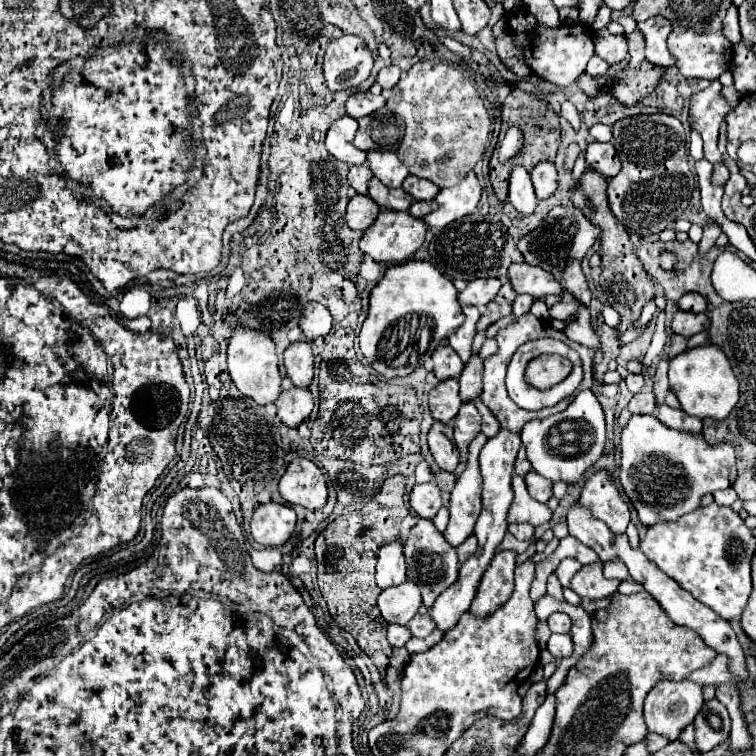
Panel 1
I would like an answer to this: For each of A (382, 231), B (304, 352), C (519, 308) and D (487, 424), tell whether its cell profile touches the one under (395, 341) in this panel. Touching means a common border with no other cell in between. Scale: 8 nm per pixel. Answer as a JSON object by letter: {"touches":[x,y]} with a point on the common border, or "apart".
{"A":{"touches":[401,262]},"B":"apart","C":"apart","D":"apart"}

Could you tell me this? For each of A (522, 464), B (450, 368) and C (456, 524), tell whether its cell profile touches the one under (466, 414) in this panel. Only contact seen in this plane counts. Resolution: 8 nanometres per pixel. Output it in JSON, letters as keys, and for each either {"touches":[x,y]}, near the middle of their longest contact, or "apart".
{"A":"apart","B":"apart","C":{"touches":[467,452]}}

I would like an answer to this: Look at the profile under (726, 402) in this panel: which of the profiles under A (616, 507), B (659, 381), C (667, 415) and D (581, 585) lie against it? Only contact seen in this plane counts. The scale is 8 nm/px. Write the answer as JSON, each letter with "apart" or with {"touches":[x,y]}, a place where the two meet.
{"A":"apart","B":{"touches":[667,375]},"C":{"touches":[691,414]},"D":"apart"}

